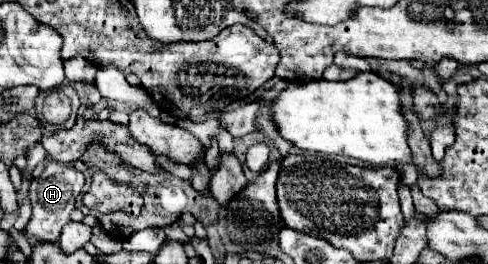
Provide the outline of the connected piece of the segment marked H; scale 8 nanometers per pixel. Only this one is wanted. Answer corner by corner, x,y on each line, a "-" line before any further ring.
48,163
38,179
30,183
30,199
32,199
32,219
26,225
26,237
32,247
36,243
56,243
62,227
70,221
70,213
74,209
76,197
82,193
84,175
72,165
64,163

